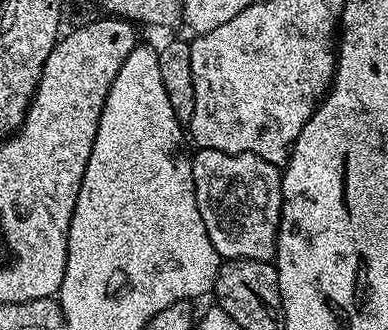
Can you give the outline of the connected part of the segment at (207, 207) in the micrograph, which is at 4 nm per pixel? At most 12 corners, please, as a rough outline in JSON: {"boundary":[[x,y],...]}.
{"boundary":[[197,148],[197,209],[222,261],[272,261],[282,169]]}

